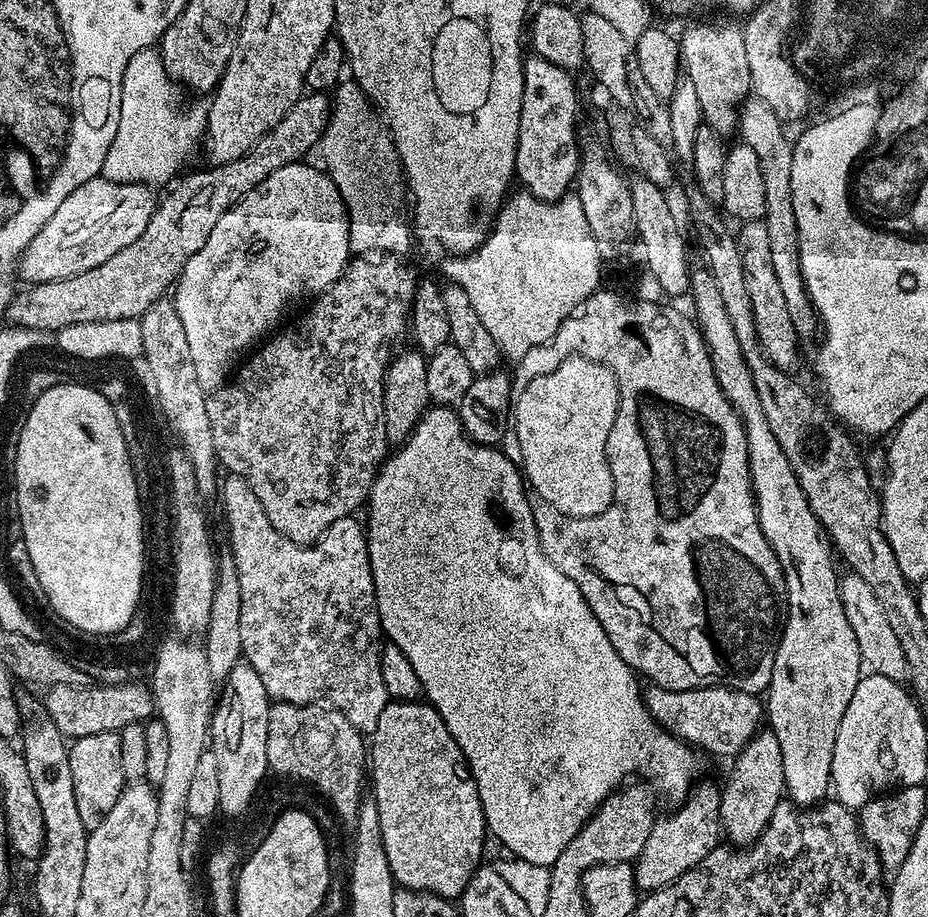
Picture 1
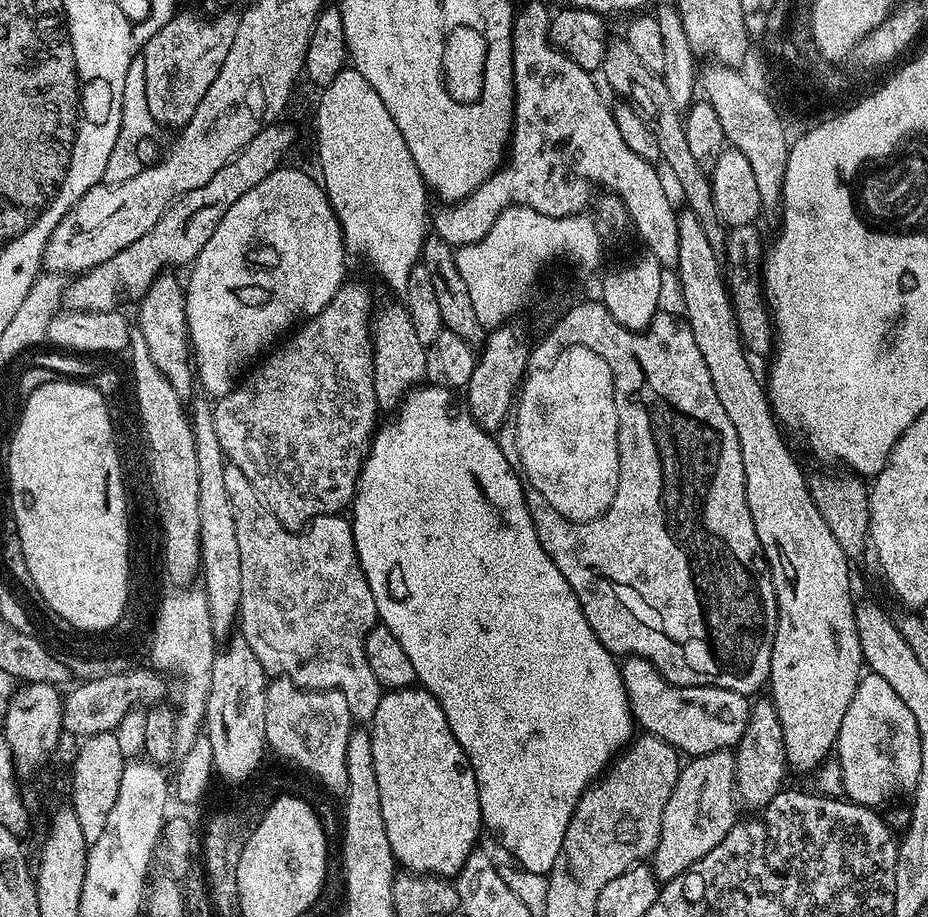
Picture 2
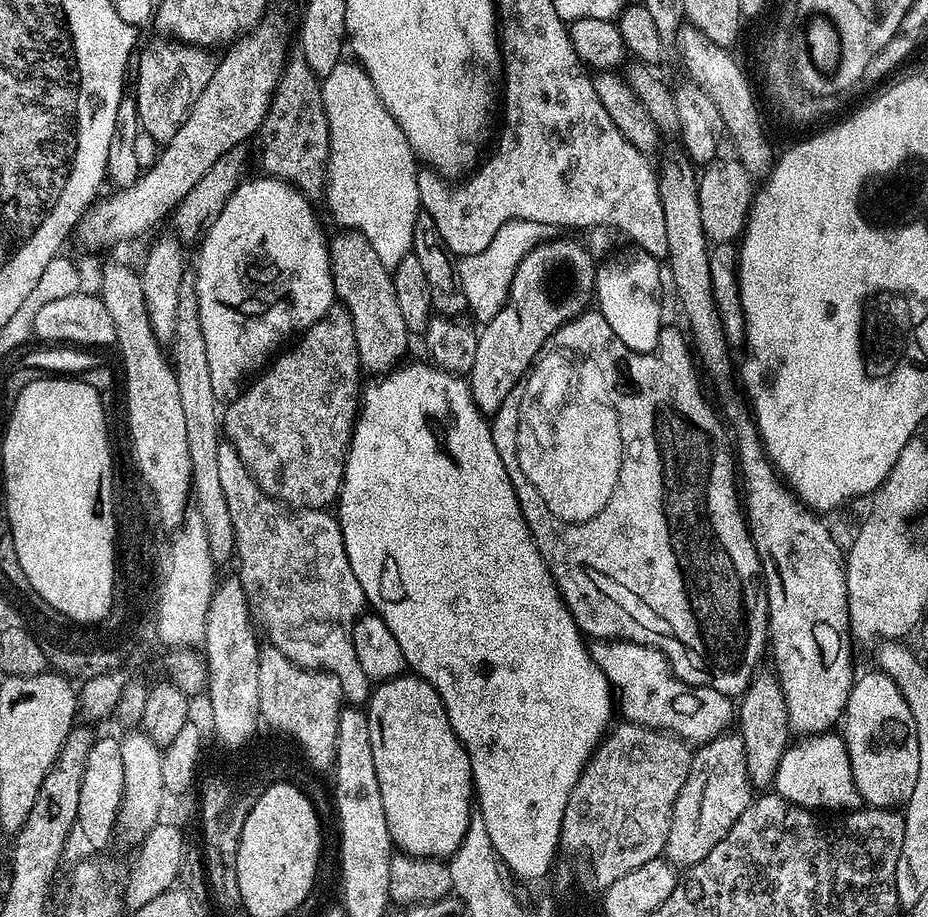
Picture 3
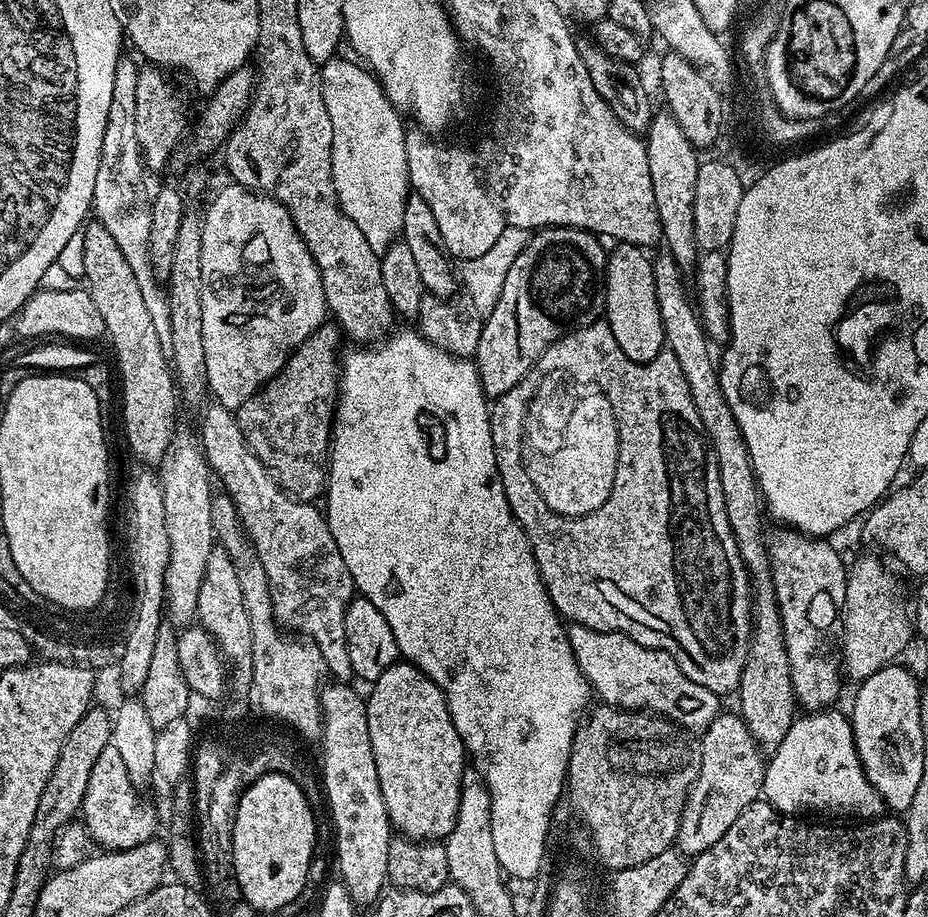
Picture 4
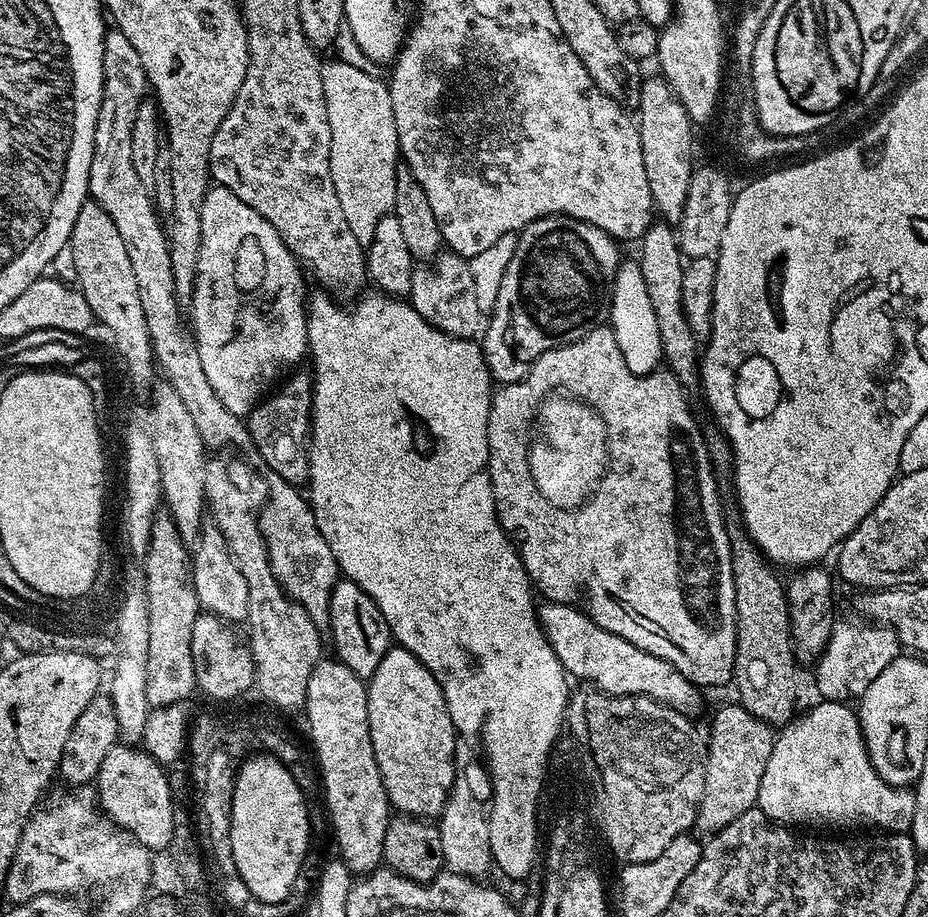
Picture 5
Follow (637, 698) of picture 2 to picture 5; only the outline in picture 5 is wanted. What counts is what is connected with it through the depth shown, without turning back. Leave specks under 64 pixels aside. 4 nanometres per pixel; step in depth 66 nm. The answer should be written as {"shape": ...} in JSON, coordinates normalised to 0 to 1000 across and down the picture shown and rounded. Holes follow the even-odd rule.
{"shape":[[[594,656],[583,658],[580,663],[582,683],[613,738],[622,737],[630,747],[647,750],[658,759],[699,759],[731,774],[736,781],[749,782],[756,758],[751,747],[745,746],[722,722],[688,709],[683,700],[657,691],[657,687],[649,687],[633,666],[625,664],[624,667],[623,664],[621,659]]]}

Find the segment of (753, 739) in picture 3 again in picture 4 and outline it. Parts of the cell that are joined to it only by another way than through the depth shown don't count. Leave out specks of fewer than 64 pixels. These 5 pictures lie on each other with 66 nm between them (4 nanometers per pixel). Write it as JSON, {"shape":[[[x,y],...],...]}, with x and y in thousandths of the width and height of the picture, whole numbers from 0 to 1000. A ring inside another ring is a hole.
{"shape":[[[712,277],[707,285],[702,285],[700,291],[705,340],[711,347],[713,371],[719,383],[731,390],[731,399],[735,399],[739,421],[744,421],[748,447],[752,447],[752,456],[756,456],[767,494],[772,496],[774,523],[778,526],[778,543],[782,547],[782,565],[787,565],[787,578],[791,582],[795,604],[802,621],[806,623],[810,639],[810,695],[806,701],[806,716],[795,751],[795,779],[804,787],[820,820],[831,822],[838,818],[838,814],[843,814],[847,796],[851,796],[858,786],[860,769],[856,748],[851,744],[851,718],[847,718],[845,688],[834,648],[825,580],[823,585],[825,565],[821,559],[821,543],[815,530],[815,519],[810,516],[804,484],[795,469],[795,460],[791,460],[791,451],[787,451],[787,443],[778,430],[774,397],[769,384],[768,388],[766,384],[768,381],[763,368],[759,365],[759,356],[744,326],[742,315],[741,318],[737,315],[738,298],[731,286],[726,286],[726,281],[719,277]]]}

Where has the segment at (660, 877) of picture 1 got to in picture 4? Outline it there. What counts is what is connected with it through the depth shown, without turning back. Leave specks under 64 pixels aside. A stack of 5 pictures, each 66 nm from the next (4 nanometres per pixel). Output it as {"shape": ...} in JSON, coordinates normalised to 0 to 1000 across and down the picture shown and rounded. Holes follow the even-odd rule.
{"shape":[[[777,775],[776,780],[769,783],[769,787],[765,787],[765,792],[759,795],[753,804],[753,809],[752,848],[741,864],[737,876],[727,919],[727,924],[741,936],[752,935],[761,927],[765,927],[765,923],[769,923],[769,918],[774,918],[774,914],[778,914],[778,909],[782,909],[782,905],[787,905],[787,901],[791,901],[795,888],[800,888],[800,883],[804,883],[804,879],[808,879],[808,875],[820,871],[825,836],[824,821],[820,820],[815,812],[814,805],[808,800],[804,787],[792,775]]]}

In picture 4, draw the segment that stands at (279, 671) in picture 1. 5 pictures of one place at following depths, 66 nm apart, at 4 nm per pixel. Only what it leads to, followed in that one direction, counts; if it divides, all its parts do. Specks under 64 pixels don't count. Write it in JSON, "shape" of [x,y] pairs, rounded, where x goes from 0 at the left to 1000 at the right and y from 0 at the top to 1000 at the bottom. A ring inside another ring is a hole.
{"shape":[[[228,438],[220,447],[220,455],[216,458],[214,485],[227,511],[227,518],[241,527],[240,535],[252,547],[263,581],[267,583],[278,604],[278,613],[282,613],[282,618],[287,621],[287,630],[293,644],[293,664],[298,678],[303,685],[341,701],[343,709],[347,709],[347,718],[353,724],[355,734],[363,743],[374,743],[379,737],[379,726],[373,704],[373,665],[381,652],[384,636],[377,622],[373,622],[369,600],[364,600],[364,591],[356,580],[352,562],[346,555],[344,558],[339,549],[324,547],[302,531],[287,507],[269,491],[251,446]]]}

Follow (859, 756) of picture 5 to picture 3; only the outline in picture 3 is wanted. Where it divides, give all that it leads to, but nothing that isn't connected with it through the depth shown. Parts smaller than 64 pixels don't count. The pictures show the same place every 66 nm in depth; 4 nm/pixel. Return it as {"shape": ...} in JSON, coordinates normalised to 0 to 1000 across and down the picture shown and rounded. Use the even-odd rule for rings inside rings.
{"shape":[[[893,796],[879,803],[859,806],[843,822],[843,831],[838,831],[834,864],[844,872],[849,872],[862,881],[876,883],[893,881],[897,885],[902,884],[901,887],[906,883],[926,882],[929,874],[920,857],[920,844],[916,840],[916,822],[909,812],[908,802]]]}

